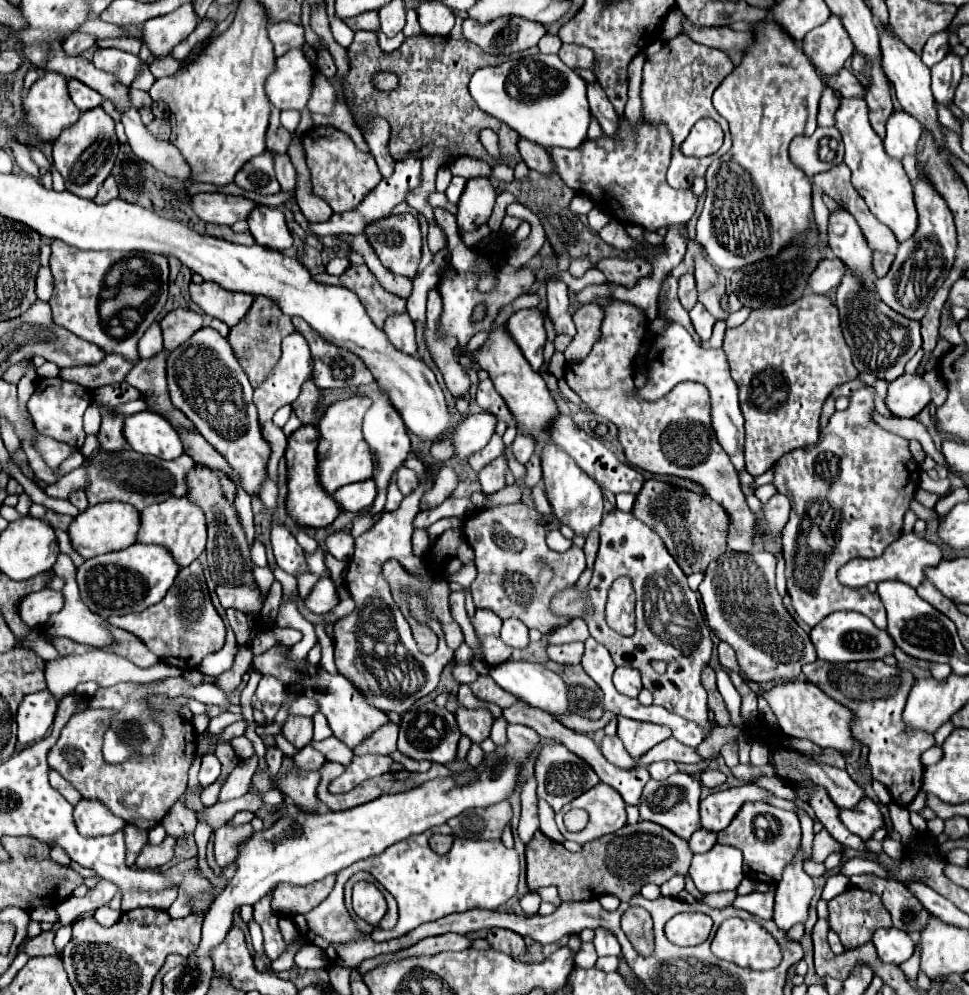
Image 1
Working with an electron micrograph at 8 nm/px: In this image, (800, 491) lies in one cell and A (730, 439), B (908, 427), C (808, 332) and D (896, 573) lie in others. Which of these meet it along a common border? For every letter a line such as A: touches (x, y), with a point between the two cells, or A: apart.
A: apart
B: touches (888, 430)
C: touches (797, 448)
D: touches (861, 557)

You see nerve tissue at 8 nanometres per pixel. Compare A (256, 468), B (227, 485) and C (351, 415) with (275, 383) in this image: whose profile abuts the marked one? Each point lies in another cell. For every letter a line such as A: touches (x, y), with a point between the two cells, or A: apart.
A: touches (255, 406)
B: apart
C: apart

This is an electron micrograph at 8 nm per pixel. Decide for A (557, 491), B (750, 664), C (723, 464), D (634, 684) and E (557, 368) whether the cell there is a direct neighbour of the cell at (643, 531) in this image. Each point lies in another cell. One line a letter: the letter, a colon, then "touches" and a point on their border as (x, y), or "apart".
A: touches (601, 521)
B: touches (703, 611)
C: apart
D: touches (637, 670)
E: apart

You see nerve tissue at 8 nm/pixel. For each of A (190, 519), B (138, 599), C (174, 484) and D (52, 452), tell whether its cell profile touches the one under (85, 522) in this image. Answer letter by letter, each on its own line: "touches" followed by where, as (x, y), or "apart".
A: touches (139, 526)
B: touches (111, 551)
C: touches (117, 500)
D: apart

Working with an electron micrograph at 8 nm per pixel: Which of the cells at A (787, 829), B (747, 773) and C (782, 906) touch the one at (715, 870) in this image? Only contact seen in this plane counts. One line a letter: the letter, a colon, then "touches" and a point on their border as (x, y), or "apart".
A: touches (739, 850)
B: apart
C: apart

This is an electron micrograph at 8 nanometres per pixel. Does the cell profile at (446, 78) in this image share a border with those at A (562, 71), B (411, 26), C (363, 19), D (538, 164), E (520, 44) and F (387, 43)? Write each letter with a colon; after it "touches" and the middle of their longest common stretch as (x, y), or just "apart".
A: touches (484, 110)
B: touches (413, 35)
C: touches (367, 30)
D: touches (519, 151)
E: touches (477, 46)
F: touches (386, 50)

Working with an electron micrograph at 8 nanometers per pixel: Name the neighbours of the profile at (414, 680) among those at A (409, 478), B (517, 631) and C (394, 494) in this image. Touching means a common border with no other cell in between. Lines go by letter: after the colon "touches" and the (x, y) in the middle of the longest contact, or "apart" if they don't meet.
A: touches (414, 488)
B: apart
C: touches (397, 507)

